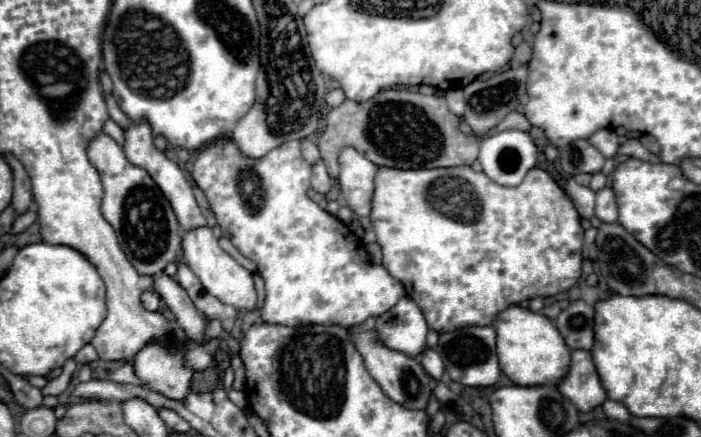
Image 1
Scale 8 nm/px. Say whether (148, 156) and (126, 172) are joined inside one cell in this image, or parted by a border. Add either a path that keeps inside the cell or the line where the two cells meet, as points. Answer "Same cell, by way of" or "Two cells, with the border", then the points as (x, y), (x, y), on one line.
Two cells, with the border (122, 146), (129, 162), (144, 168), (149, 173), (149, 176), (153, 177), (158, 189), (164, 192), (165, 198), (169, 200), (172, 207)

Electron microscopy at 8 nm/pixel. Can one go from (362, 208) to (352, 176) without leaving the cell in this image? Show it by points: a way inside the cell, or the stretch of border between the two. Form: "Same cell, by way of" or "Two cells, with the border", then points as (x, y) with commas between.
Same cell, by way of (366, 191)

